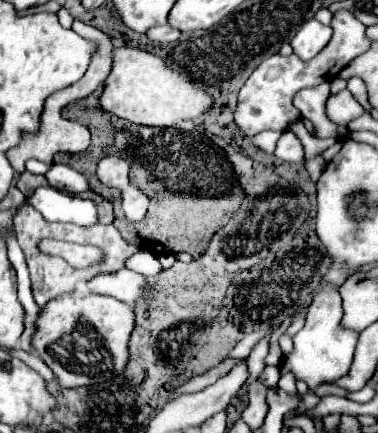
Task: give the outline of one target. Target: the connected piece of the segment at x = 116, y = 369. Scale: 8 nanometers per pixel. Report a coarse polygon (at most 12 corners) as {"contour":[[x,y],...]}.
{"contour":[[62,295],[32,347],[62,387],[124,373],[134,309]]}

